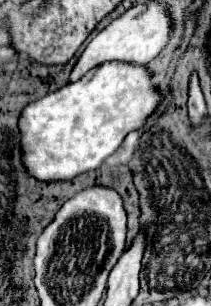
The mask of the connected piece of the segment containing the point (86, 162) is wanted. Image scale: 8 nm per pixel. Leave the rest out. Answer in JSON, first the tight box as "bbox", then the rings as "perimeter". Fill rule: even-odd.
{"bbox":[18,62,160,182],"perimeter":[[[104,62],[102,66],[92,68],[78,82],[66,84],[64,88],[50,92],[38,102],[30,102],[30,106],[24,108],[24,114],[18,118],[18,130],[22,134],[22,164],[26,166],[26,170],[30,170],[32,178],[38,178],[38,182],[70,180],[78,174],[90,172],[120,148],[130,130],[136,130],[146,122],[146,118],[156,110],[158,102],[160,96],[150,84],[150,72],[144,66]]]}

